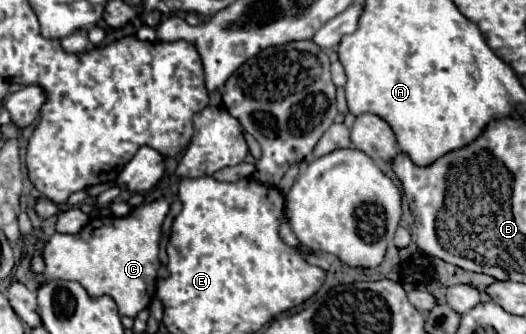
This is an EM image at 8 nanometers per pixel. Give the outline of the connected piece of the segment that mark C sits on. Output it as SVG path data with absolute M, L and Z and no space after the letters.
M159 198L145 202L131 210L129 216L117 218L117 216L103 216L97 220L91 220L81 232L77 234L53 234L51 240L45 246L45 282L51 280L73 280L79 282L89 296L111 296L121 316L135 318L145 306L151 304L155 298L155 282L157 282L157 270L161 266L159 262L159 242L161 242L161 224L169 212L169 200Z

